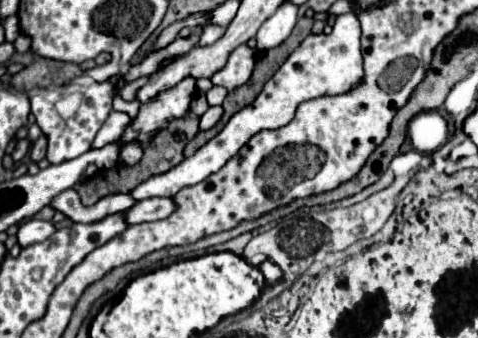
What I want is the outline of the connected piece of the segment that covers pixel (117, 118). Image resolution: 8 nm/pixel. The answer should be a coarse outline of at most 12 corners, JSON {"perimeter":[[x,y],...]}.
{"perimeter":[[111,112],[97,132],[91,148],[119,144],[131,118]]}

